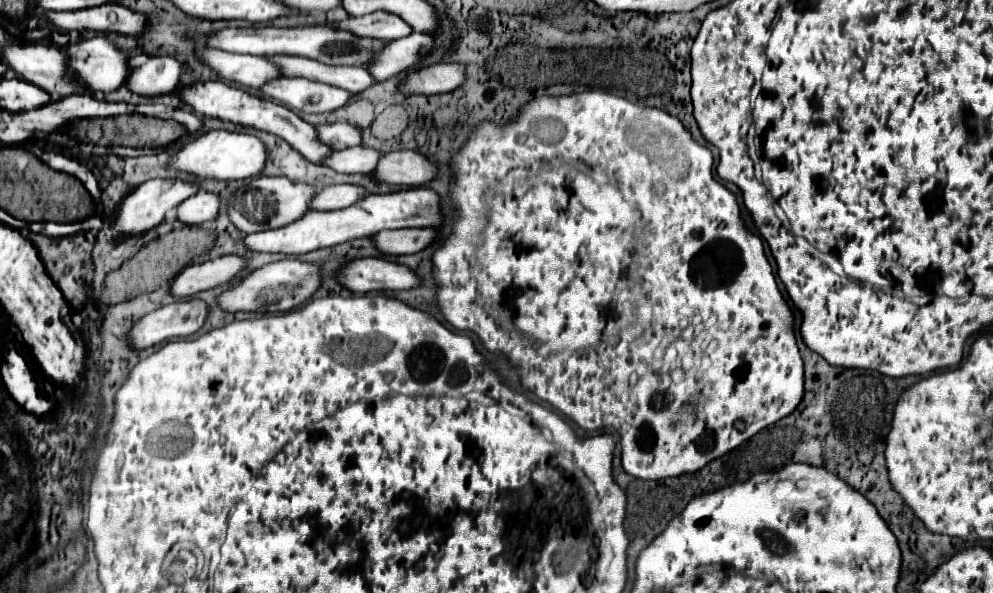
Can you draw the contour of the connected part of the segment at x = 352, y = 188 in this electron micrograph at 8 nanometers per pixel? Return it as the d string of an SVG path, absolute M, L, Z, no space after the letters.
M331 185L317 193L317 199L313 199L313 209L319 209L319 211L347 209L359 203L367 195L369 191L361 185Z

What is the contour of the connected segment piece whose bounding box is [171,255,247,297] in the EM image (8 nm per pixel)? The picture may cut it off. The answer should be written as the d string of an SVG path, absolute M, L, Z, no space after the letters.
M221 255L205 263L195 263L185 267L173 283L173 295L191 297L195 293L213 289L217 285L231 283L241 271L247 269L247 259L239 255Z

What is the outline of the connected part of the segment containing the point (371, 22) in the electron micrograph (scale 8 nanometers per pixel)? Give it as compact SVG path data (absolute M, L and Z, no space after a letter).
M375 11L363 17L349 17L343 23L333 23L333 27L349 29L361 37L377 37L377 39L389 39L389 41L403 39L413 31L409 23L405 23L399 15L393 15L389 11Z

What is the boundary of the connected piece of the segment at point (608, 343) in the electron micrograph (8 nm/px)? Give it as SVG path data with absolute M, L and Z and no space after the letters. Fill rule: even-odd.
M585 91L567 97L539 97L531 101L531 105L525 105L519 116L505 124L505 127L483 123L477 131L473 131L467 145L455 157L453 167L457 171L457 183L453 185L457 221L453 225L453 235L447 237L443 247L435 249L433 253L433 271L439 283L437 295L443 317L461 331L475 331L489 351L503 351L513 363L519 363L523 388L534 394L538 400L548 403L556 412L571 417L582 431L615 431L623 445L621 463L629 475L641 479L663 479L681 473L693 473L705 467L711 459L739 447L743 441L751 439L767 425L787 417L799 405L803 397L803 359L799 355L799 347L791 329L793 313L789 311L777 289L773 269L763 251L763 243L759 237L743 227L735 195L713 179L711 151L695 143L691 139L691 133L681 123L677 123L675 117L661 109L633 105L621 97L603 91ZM635 207L641 211L641 215L637 215ZM479 237L481 245L477 247ZM691 299L701 299L701 319L717 327L713 333L715 349L709 351L709 347L705 347L705 351L697 351L697 355L693 355L689 363L681 363L681 367L673 367L673 371L669 371L669 367L661 367L661 363L653 361L663 361L665 365L671 365L679 361L679 357L687 355L687 349L691 345ZM645 304L646 319L641 319L640 310Z

